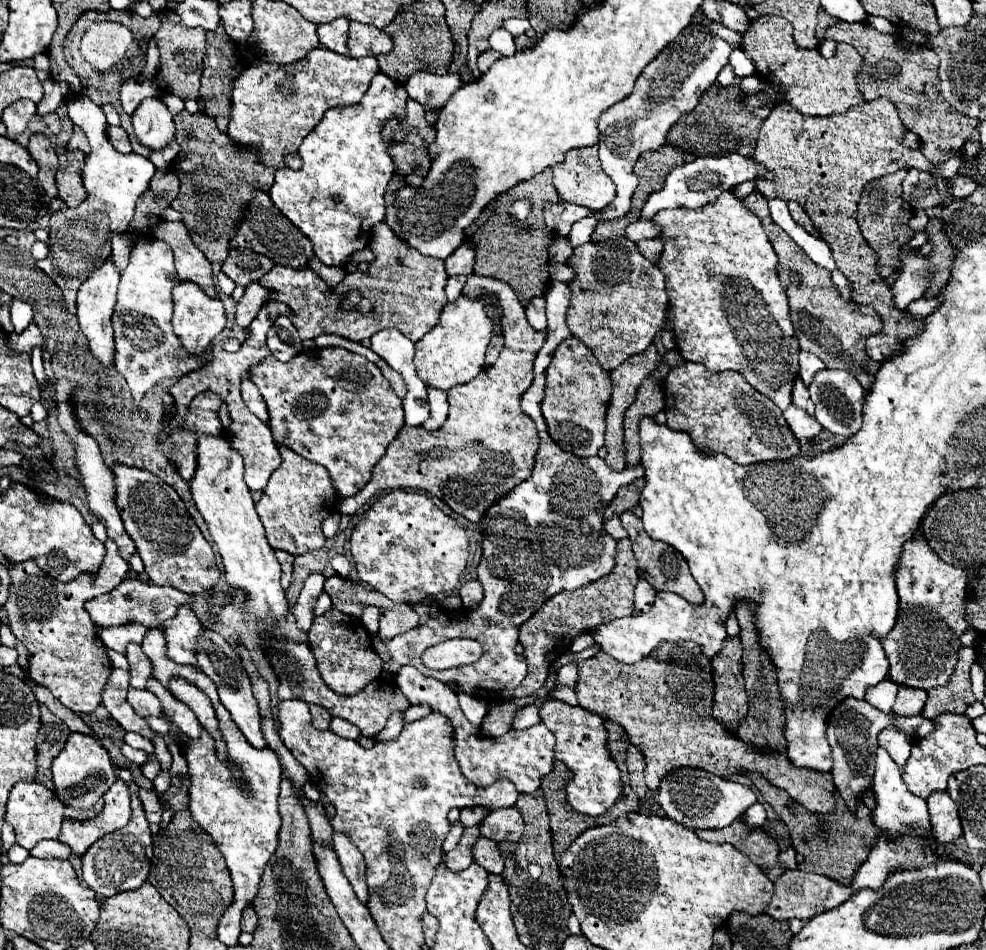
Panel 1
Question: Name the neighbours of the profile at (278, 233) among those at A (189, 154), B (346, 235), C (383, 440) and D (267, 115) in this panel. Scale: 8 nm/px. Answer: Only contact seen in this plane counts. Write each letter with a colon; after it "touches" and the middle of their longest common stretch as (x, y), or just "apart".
A: touches (244, 216)
B: touches (292, 223)
C: apart
D: apart

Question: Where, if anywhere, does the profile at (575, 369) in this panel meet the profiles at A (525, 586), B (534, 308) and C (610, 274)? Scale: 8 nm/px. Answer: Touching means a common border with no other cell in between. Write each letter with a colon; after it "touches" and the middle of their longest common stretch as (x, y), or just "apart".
A: touches (544, 417)
B: apart
C: touches (591, 352)

